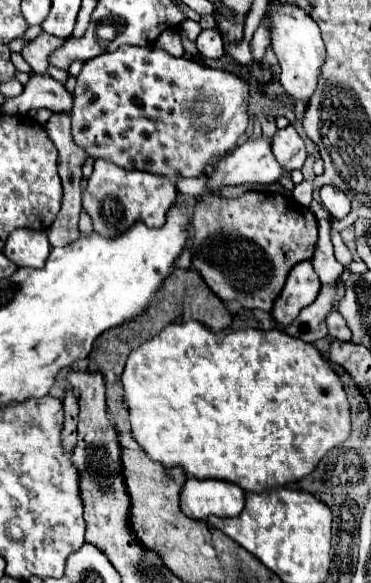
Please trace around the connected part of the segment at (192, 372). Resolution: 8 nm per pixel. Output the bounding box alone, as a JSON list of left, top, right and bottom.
[122,322,350,492]

